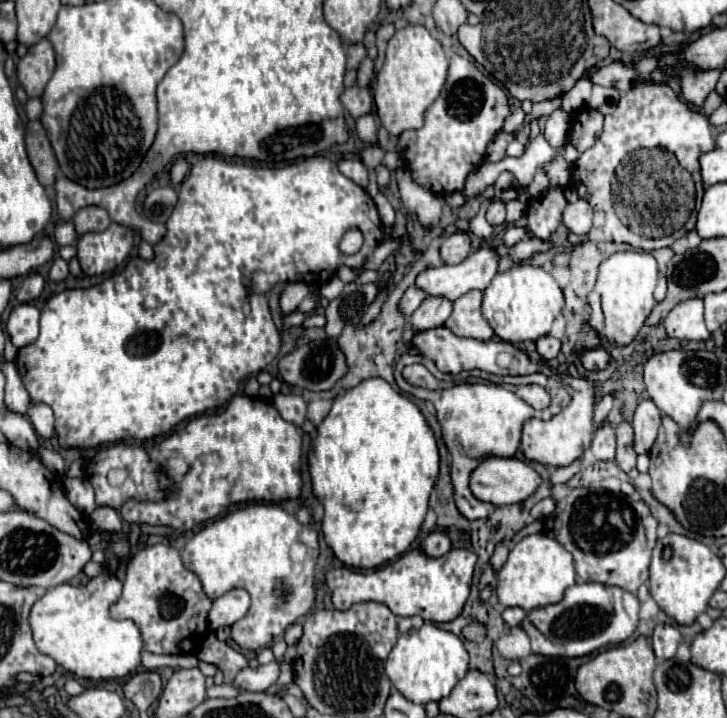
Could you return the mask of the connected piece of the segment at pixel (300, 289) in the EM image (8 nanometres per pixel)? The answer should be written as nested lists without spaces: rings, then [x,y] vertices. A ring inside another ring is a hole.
[[[289,282],[289,284],[283,288],[281,296],[279,296],[283,312],[295,312],[295,310],[297,310],[297,304],[299,304],[307,294],[309,294],[309,286],[307,286],[305,282]]]

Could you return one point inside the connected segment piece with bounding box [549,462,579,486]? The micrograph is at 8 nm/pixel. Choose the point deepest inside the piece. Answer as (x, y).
(561, 474)

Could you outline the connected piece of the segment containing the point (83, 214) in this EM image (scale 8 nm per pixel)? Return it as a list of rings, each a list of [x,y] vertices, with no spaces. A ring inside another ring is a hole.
[[[85,206],[73,216],[73,224],[77,234],[81,236],[87,232],[103,232],[111,224],[111,218],[101,206]]]

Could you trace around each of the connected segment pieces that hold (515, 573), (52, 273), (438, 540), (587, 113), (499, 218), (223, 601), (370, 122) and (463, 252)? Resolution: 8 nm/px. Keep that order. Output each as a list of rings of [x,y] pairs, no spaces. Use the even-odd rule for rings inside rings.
[[[539,532],[525,536],[511,548],[507,562],[497,574],[497,598],[503,608],[519,606],[531,612],[561,602],[563,592],[573,584],[575,584],[575,568],[571,554],[563,546],[559,546],[559,542]]]
[[[57,256],[57,258],[53,260],[51,270],[49,270],[49,278],[55,280],[55,282],[59,282],[59,280],[65,280],[67,274],[69,274],[69,266],[67,266],[67,262],[65,262],[61,256]]]
[[[433,530],[419,546],[419,550],[429,556],[429,558],[441,558],[443,554],[447,554],[451,550],[451,540],[445,532],[441,530]]]
[[[583,110],[573,120],[569,142],[579,152],[585,152],[597,142],[601,130],[603,130],[603,114],[599,114],[597,110]]]
[[[491,202],[491,206],[487,208],[487,222],[495,228],[505,224],[505,204],[503,202]]]
[[[229,590],[221,598],[217,598],[207,616],[211,630],[235,624],[239,618],[243,618],[247,614],[249,604],[251,604],[251,600],[245,590]]]
[[[363,114],[357,118],[357,134],[363,142],[377,142],[377,126],[373,114]]]
[[[455,232],[445,238],[441,246],[441,260],[445,264],[459,264],[471,252],[471,240],[465,232]]]

